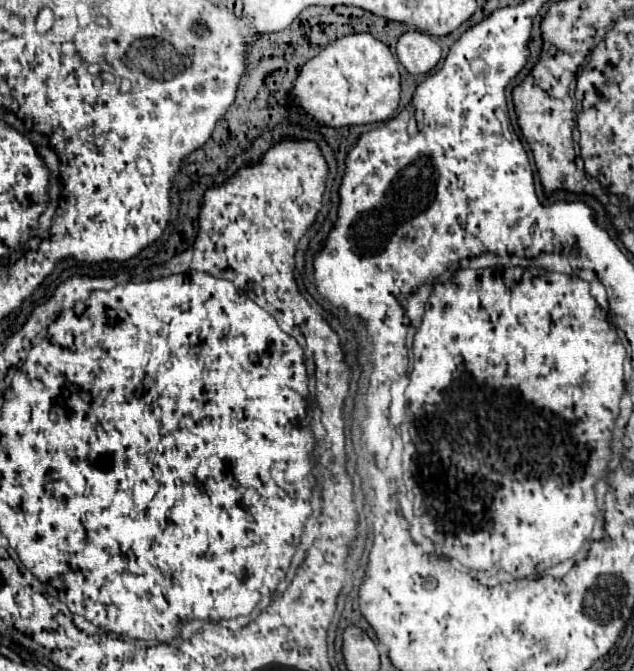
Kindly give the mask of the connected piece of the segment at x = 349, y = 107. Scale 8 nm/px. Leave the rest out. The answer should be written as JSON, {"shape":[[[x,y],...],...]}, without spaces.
{"shape":[[[370,33],[346,35],[324,47],[320,55],[302,67],[294,83],[294,101],[318,123],[330,127],[386,121],[400,105],[398,59]]]}

